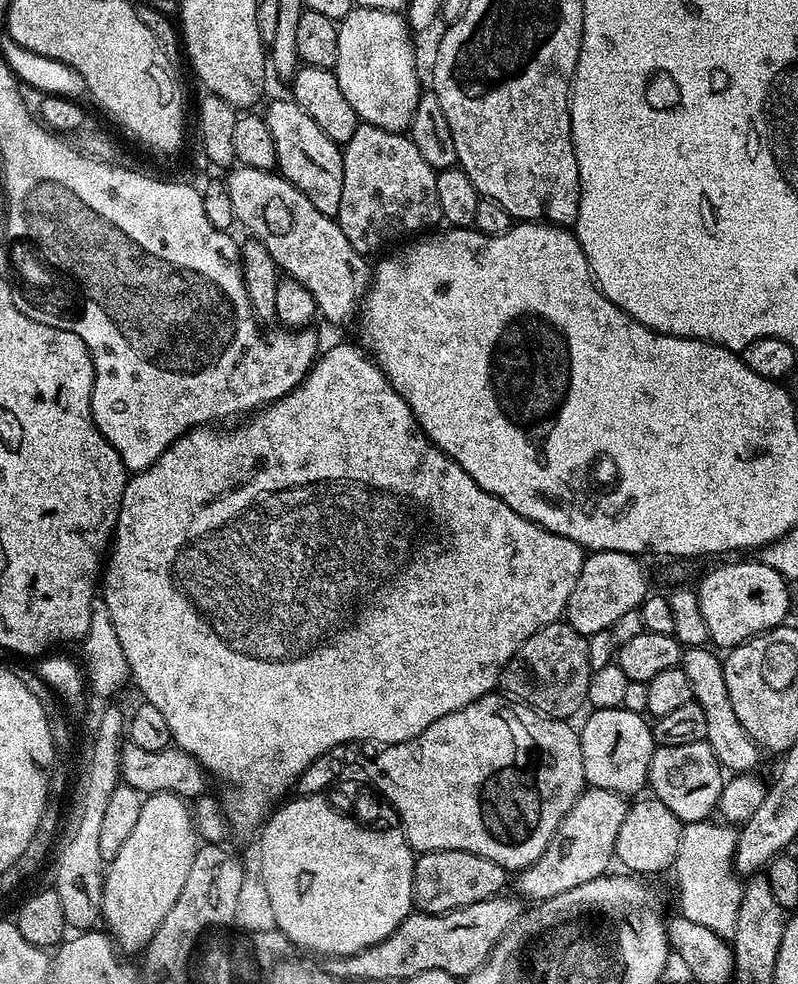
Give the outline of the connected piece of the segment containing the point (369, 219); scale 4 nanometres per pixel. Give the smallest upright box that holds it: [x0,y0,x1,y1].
[338,122,441,254]

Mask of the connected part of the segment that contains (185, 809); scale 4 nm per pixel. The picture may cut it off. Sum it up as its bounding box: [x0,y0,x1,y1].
[102,792,198,951]

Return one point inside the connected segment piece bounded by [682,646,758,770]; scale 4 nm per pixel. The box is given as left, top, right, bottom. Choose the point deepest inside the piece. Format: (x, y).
(734, 748)

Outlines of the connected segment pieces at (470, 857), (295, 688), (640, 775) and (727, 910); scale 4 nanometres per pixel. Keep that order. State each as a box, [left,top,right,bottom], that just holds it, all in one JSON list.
[[412,850,509,912],[102,343,586,833],[579,706,654,794],[674,821,744,938]]

